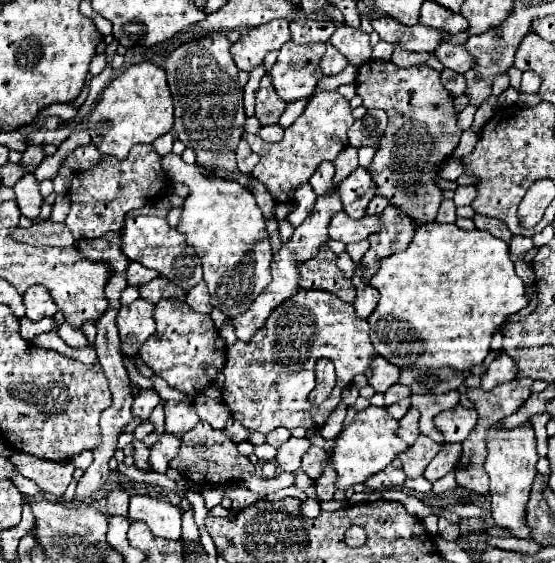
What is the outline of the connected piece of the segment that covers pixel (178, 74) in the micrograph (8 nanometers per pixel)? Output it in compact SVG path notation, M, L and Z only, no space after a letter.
M215 34L175 48L169 56L155 56L151 62L167 72L175 102L175 138L195 150L197 164L207 170L239 172L235 164L237 144L243 136L243 88L237 80L237 68L231 58L231 42Z

